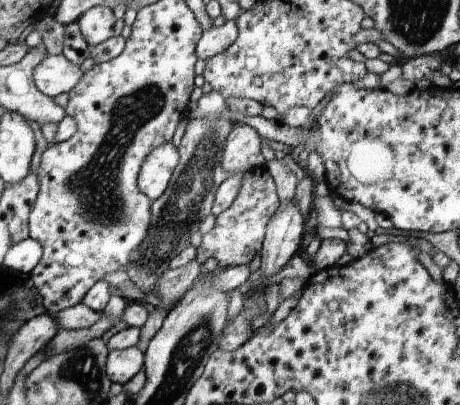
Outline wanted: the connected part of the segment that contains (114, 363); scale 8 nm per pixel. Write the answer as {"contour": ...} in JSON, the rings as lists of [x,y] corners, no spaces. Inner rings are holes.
{"contour":[[[138,345],[123,349],[113,349],[109,351],[107,358],[107,372],[113,382],[124,385],[139,370],[143,370],[144,364],[144,352]]]}

